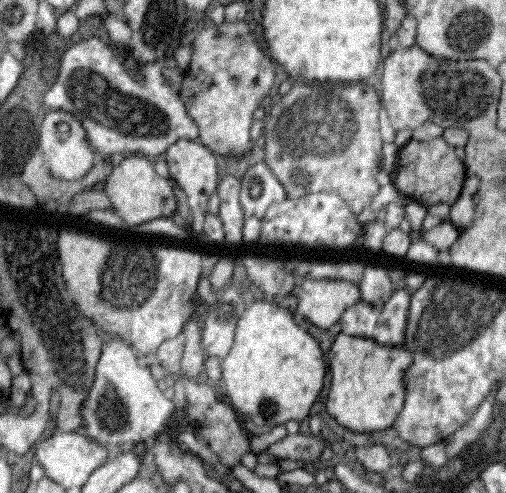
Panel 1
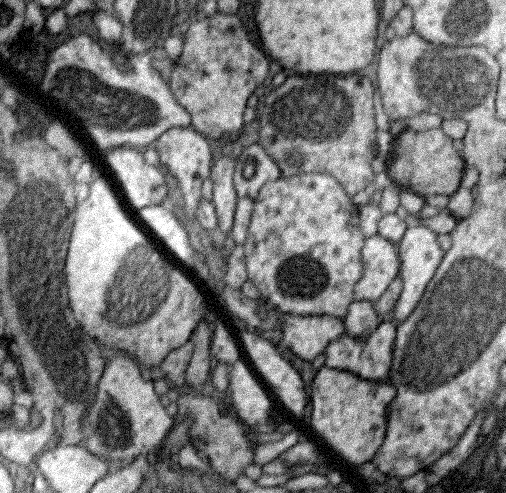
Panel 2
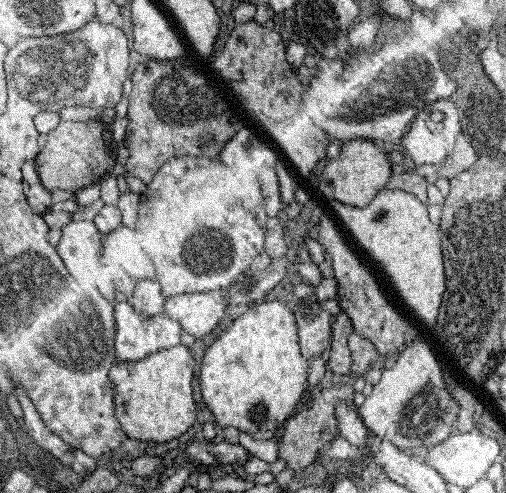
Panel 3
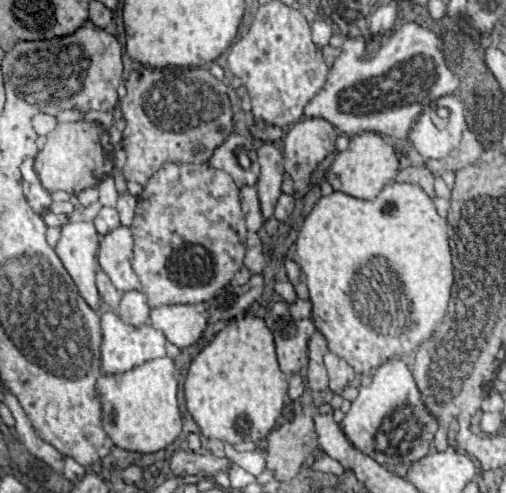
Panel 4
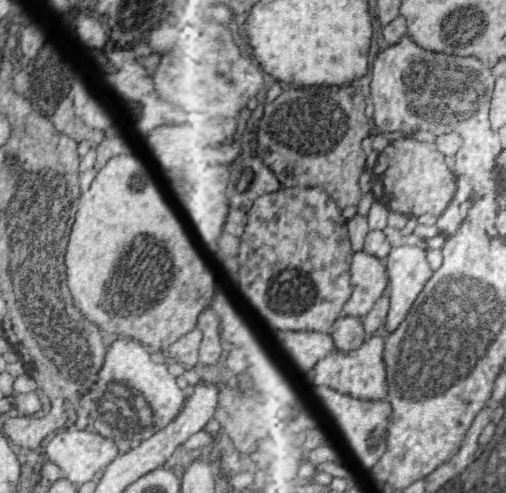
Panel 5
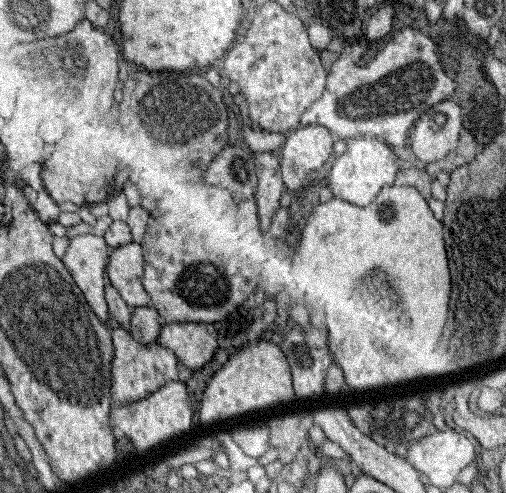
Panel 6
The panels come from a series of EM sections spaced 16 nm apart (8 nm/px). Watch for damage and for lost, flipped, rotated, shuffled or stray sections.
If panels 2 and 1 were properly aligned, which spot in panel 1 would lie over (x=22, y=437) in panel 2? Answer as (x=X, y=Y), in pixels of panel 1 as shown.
(x=19, y=424)

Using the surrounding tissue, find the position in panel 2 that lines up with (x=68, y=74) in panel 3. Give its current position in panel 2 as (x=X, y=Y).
(x=435, y=83)

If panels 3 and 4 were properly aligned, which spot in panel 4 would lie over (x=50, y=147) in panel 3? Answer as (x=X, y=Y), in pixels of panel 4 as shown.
(x=49, y=148)

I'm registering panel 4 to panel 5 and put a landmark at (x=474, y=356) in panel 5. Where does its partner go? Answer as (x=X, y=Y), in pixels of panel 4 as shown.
(x=15, y=335)

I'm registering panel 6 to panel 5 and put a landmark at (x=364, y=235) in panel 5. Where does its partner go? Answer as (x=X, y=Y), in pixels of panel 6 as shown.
(x=130, y=227)

